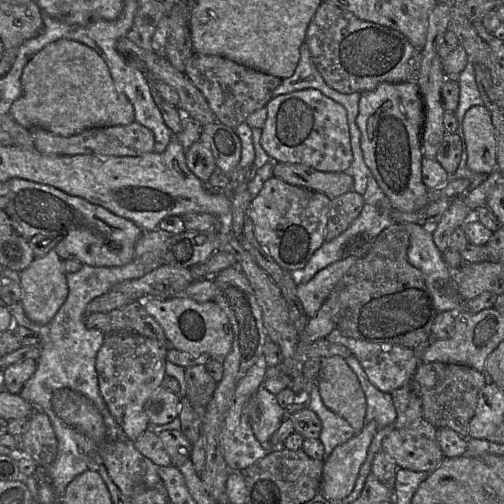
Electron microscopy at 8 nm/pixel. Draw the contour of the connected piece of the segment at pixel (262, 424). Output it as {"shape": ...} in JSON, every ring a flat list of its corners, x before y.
{"shape":[[260,386,254,394,258,405,258,416,251,421,252,431,263,444,270,441,286,415,285,409,278,405,276,396]]}

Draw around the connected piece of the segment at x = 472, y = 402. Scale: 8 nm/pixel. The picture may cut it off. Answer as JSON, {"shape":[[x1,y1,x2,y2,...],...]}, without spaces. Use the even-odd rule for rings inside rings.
{"shape":[[421,362,412,377,412,383,421,399,423,418,436,429,446,427,468,439,469,423,475,413,478,394,486,384,493,381,488,373,466,365]]}

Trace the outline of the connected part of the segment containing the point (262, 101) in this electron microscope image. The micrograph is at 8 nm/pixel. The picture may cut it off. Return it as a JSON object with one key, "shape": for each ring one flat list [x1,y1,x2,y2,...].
{"shape":[[196,52,188,60,184,74,204,95,217,122,233,130,244,123,250,114,268,104,274,97,273,91,282,80,221,56,203,55]]}

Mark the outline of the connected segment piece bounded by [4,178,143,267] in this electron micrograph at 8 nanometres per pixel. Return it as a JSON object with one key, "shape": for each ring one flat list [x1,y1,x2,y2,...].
{"shape":[[20,178,6,183,10,199,4,211,27,242,35,235,51,236,57,241,55,251,62,260,75,260,83,265,119,267,132,261,135,245,143,234,134,222,50,185]]}

